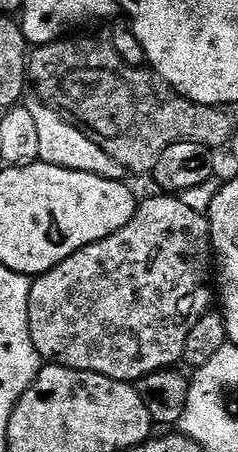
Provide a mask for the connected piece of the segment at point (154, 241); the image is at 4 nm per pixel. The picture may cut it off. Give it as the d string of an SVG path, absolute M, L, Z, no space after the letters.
M156 195L138 203L136 214L123 230L71 254L71 258L33 280L29 329L42 361L136 382L152 372L172 369L176 365L173 363L181 360L183 342L187 342L191 326L211 308L213 245L209 243L208 219L202 213L200 216L176 195Z

